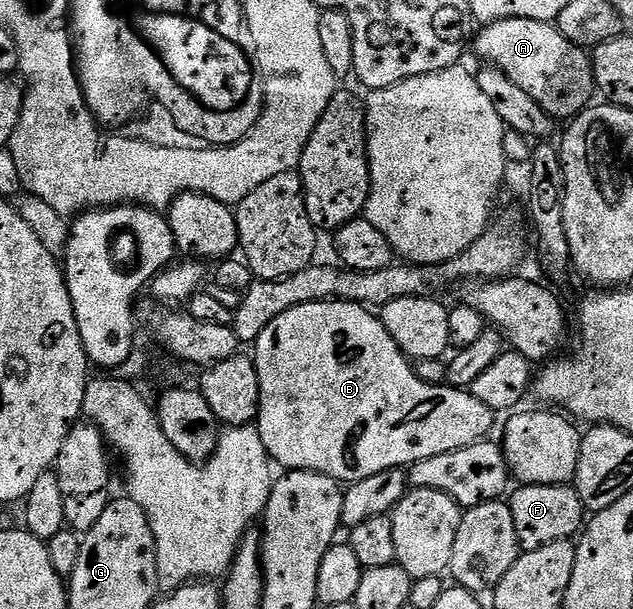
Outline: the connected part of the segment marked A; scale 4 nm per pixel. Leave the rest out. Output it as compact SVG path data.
M506 19L505 21L489 21L483 26L484 29L480 34L477 32L474 37L474 45L476 41L476 53L481 57L481 62L489 65L494 65L496 68L502 70L510 80L514 83L518 83L518 87L522 91L526 91L526 95L530 95L530 99L534 99L534 103L538 103L538 107L542 107L542 111L546 111L548 116L553 119L571 119L578 113L584 112L585 109L589 108L590 102L593 100L594 94L597 92L596 80L592 74L592 59L591 56L581 46L570 43L567 39L560 34L559 29L556 28L555 24L551 21L535 21L534 19Z

